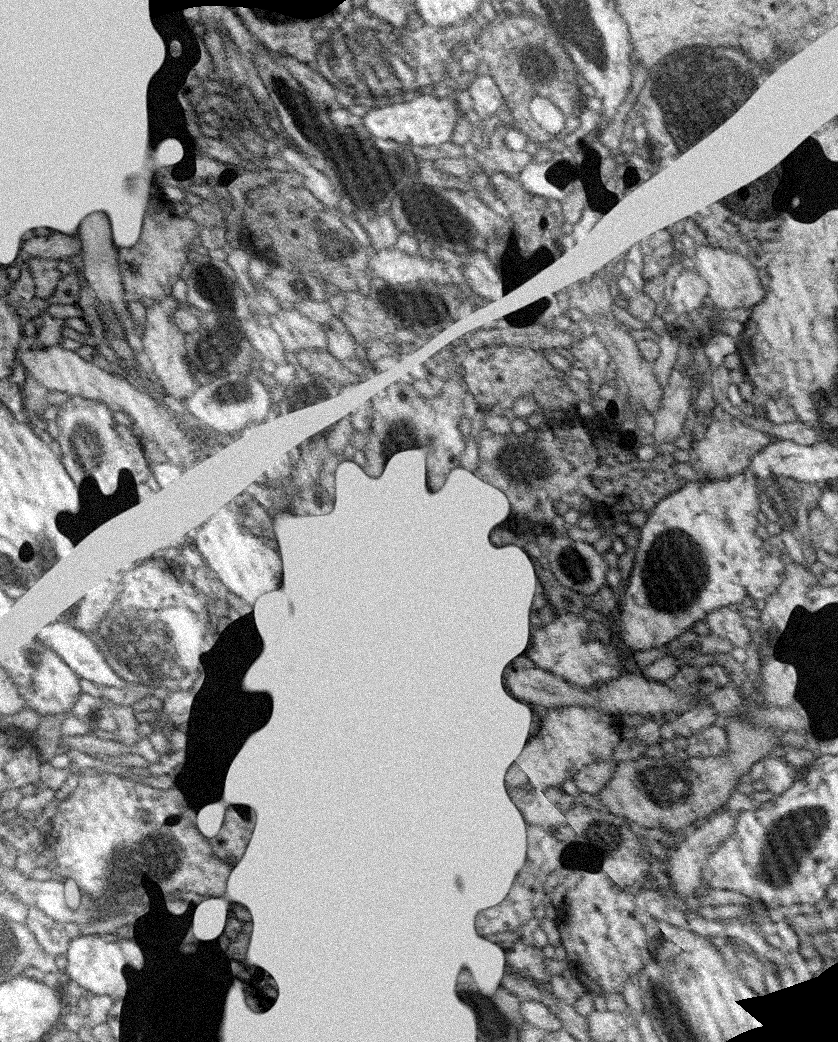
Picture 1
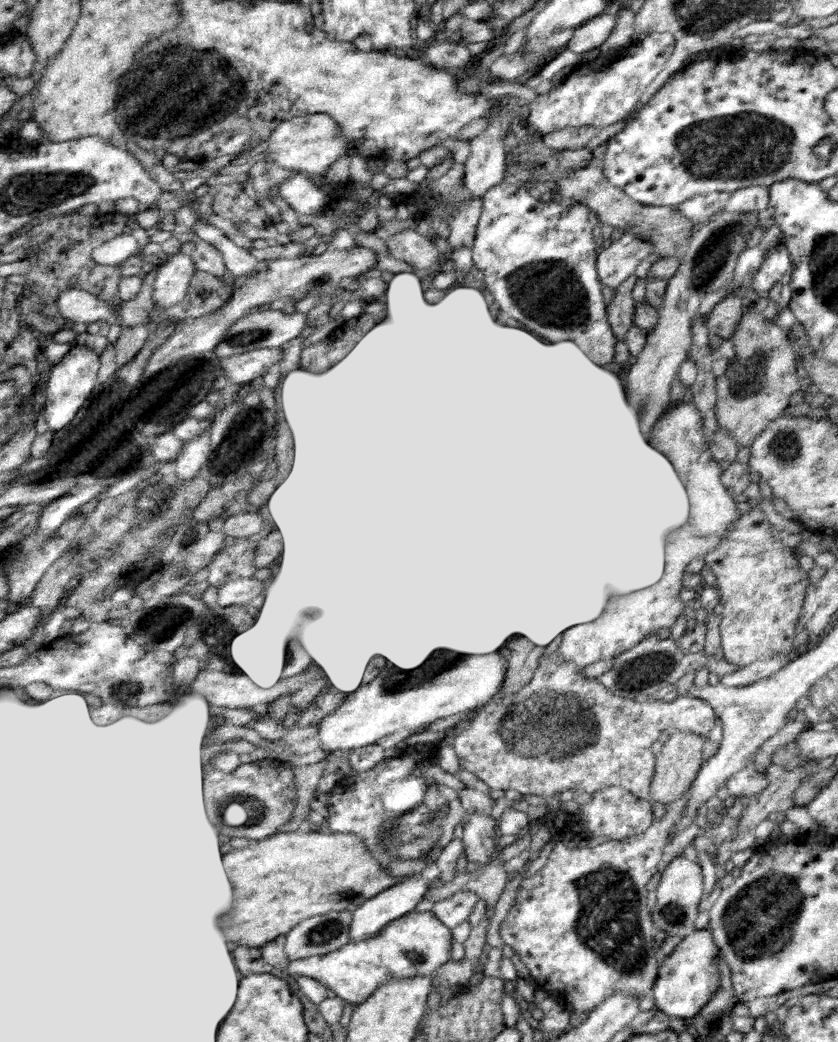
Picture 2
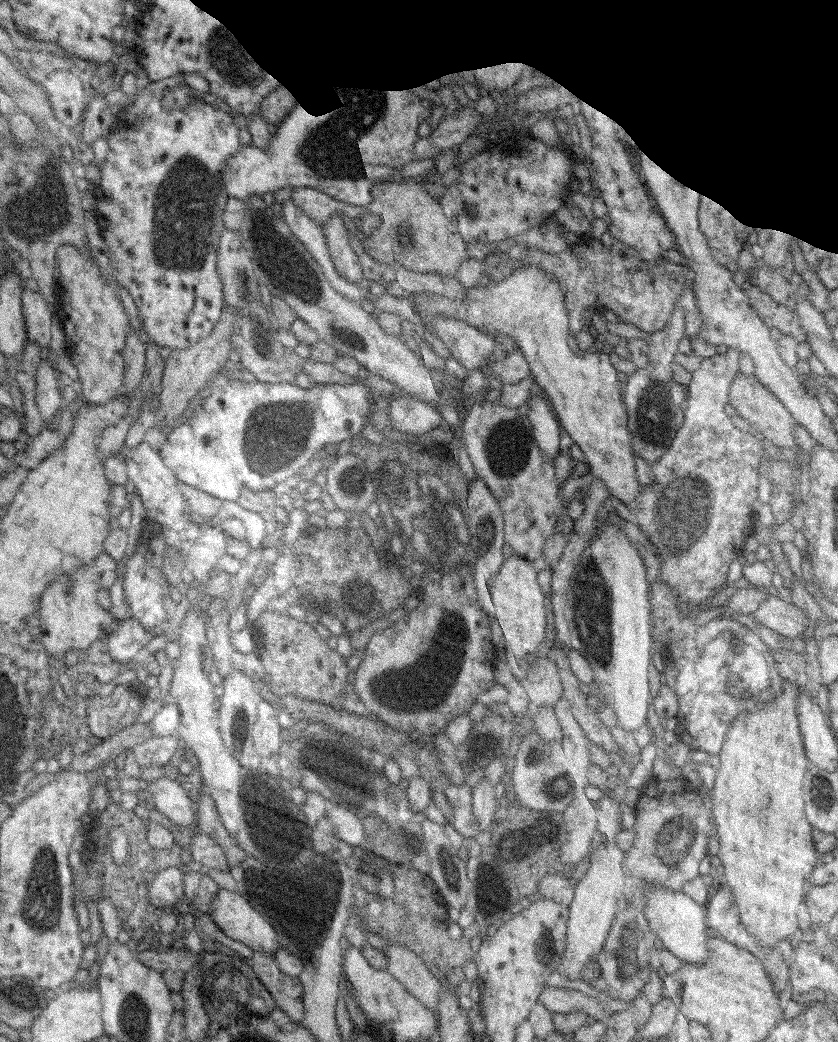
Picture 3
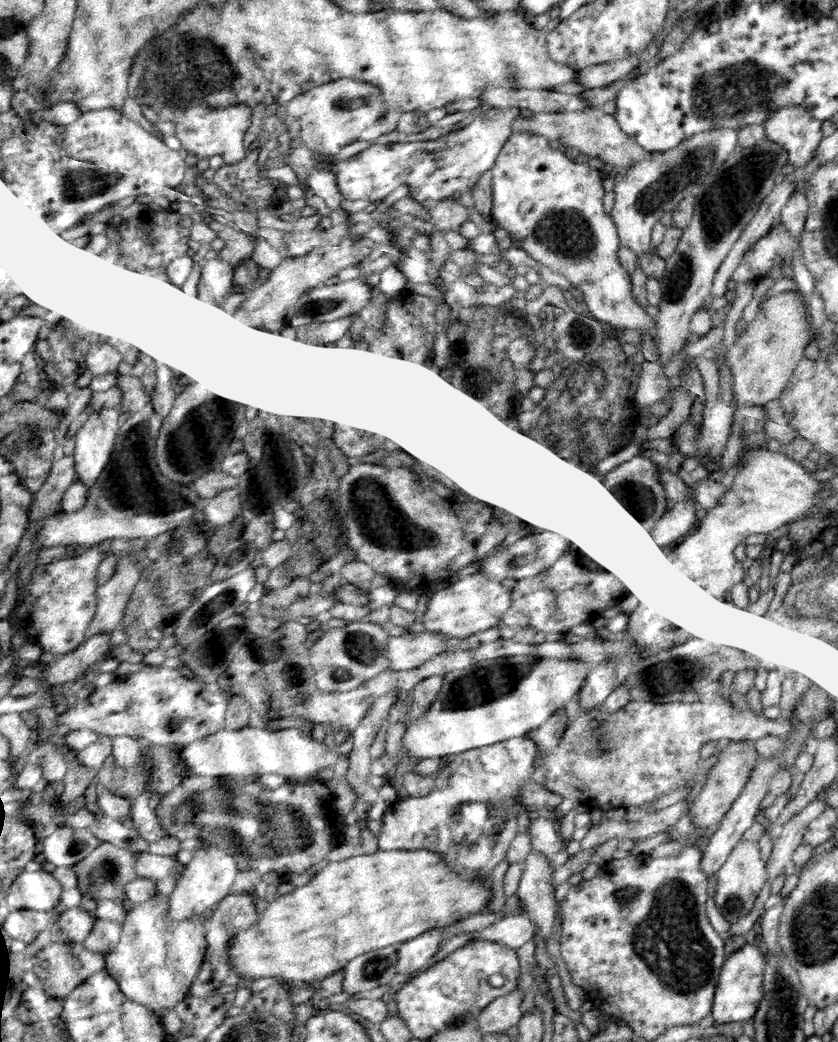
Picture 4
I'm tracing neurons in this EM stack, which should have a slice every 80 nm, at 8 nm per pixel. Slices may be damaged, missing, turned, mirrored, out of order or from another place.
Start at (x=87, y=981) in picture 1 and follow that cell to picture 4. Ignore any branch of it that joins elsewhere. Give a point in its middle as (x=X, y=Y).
(x=740, y=991)

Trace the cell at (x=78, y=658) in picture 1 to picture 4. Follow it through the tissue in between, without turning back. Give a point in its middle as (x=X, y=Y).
(x=414, y=954)

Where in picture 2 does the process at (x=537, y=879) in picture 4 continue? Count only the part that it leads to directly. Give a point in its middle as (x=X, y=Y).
(x=480, y=834)

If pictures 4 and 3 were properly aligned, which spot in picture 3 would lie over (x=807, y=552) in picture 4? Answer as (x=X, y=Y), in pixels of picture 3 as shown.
(x=604, y=289)

